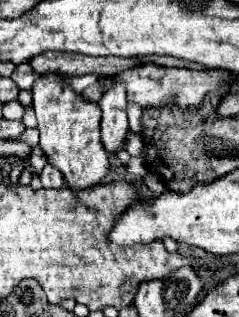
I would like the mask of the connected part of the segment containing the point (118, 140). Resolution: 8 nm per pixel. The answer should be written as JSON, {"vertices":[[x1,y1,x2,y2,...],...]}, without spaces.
{"vertices":[[116,84,104,92,100,100,102,108,102,144,106,150,124,150,126,136,130,132,126,118,126,90,124,84]]}

